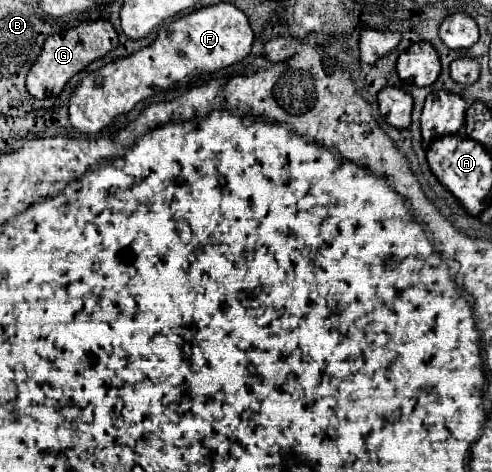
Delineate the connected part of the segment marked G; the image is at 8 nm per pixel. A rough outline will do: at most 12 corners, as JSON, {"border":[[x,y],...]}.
{"border":[[105,20],[47,36],[27,92],[57,96],[87,64],[117,48]]}

